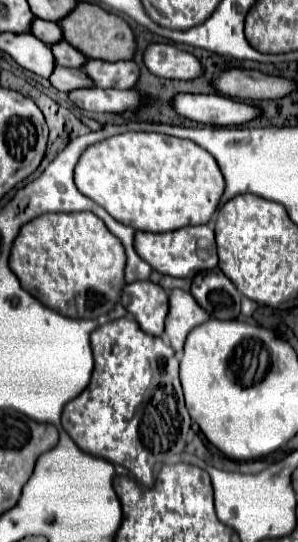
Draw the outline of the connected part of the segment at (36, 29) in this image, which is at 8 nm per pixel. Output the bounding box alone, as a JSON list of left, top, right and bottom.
[30,17,62,45]

